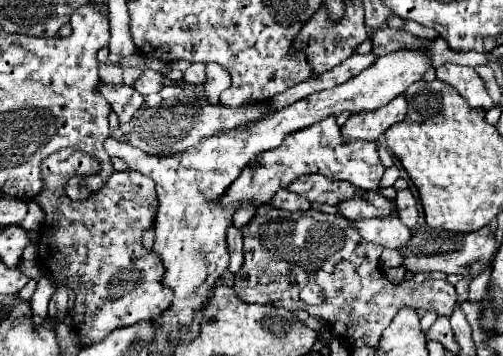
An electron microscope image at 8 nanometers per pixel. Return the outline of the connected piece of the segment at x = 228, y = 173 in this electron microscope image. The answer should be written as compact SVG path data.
M402 49L388 53L354 79L332 89L312 93L292 105L286 105L278 109L272 117L248 125L248 129L244 131L224 129L214 133L212 137L202 139L196 147L166 157L150 155L126 141L116 141L114 137L106 139L104 147L110 157L124 159L130 169L136 169L146 177L152 177L158 187L160 205L154 227L154 251L160 253L160 257L164 259L166 273L162 277L162 283L174 291L174 303L162 313L160 319L166 335L170 333L170 329L192 321L194 313L206 301L210 287L228 269L230 257L226 247L226 229L232 225L238 207L222 207L218 199L238 179L242 169L250 165L250 161L256 159L260 153L278 147L286 135L306 129L330 115L340 115L344 111L376 111L388 105L394 97L402 95L412 83L420 81L428 67L430 59L422 51Z

